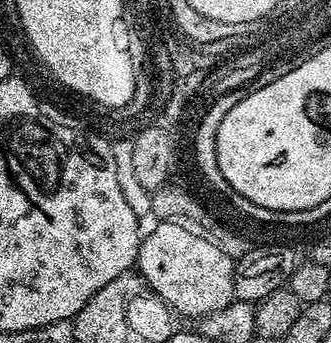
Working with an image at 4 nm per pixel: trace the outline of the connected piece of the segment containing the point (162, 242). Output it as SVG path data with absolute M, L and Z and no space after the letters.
M159 222L154 226L156 228L148 236L146 233L142 237L137 261L137 272L151 287L148 289L180 317L208 316L229 306L235 299L235 265L232 257L174 222Z

